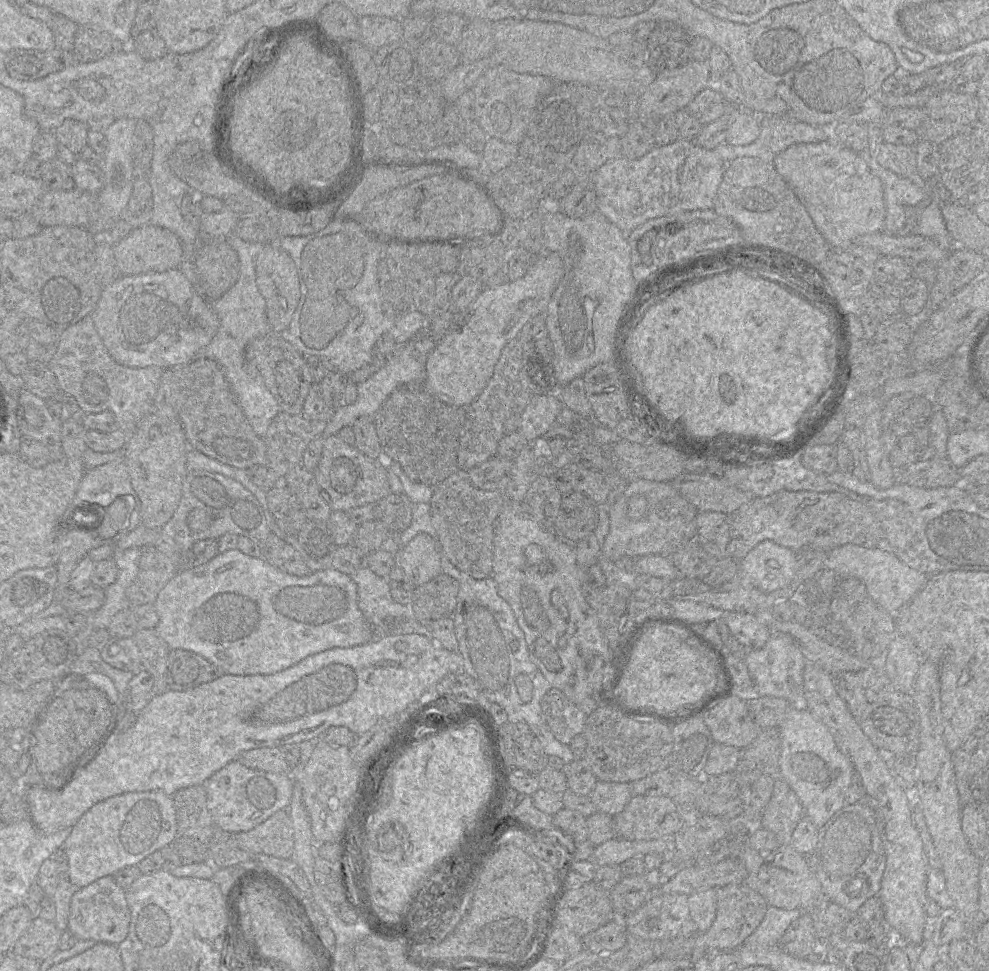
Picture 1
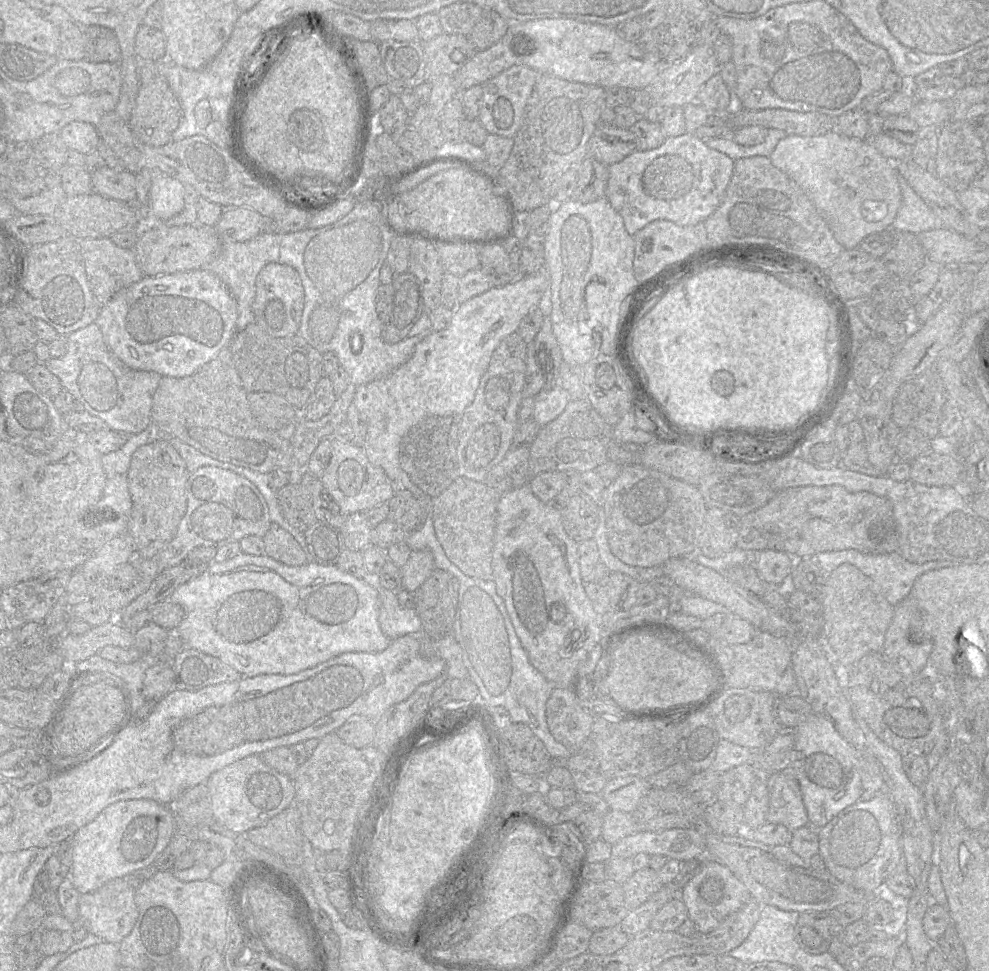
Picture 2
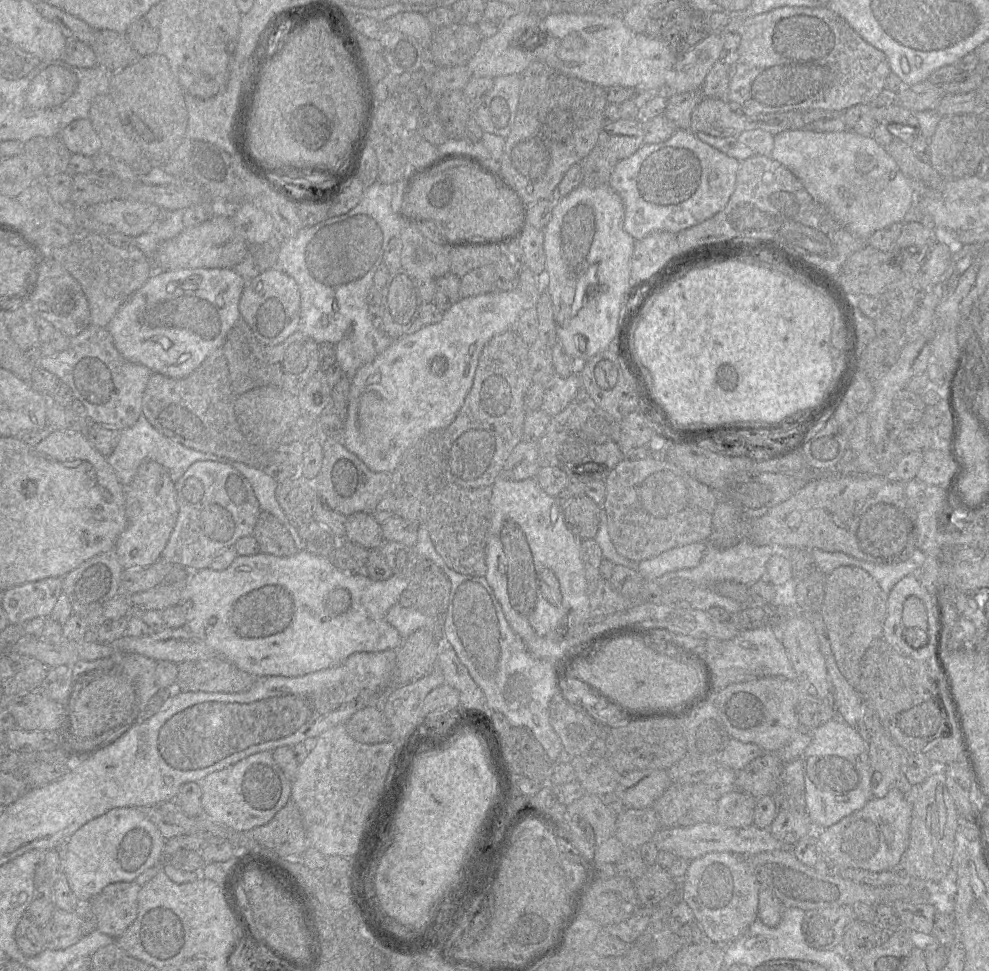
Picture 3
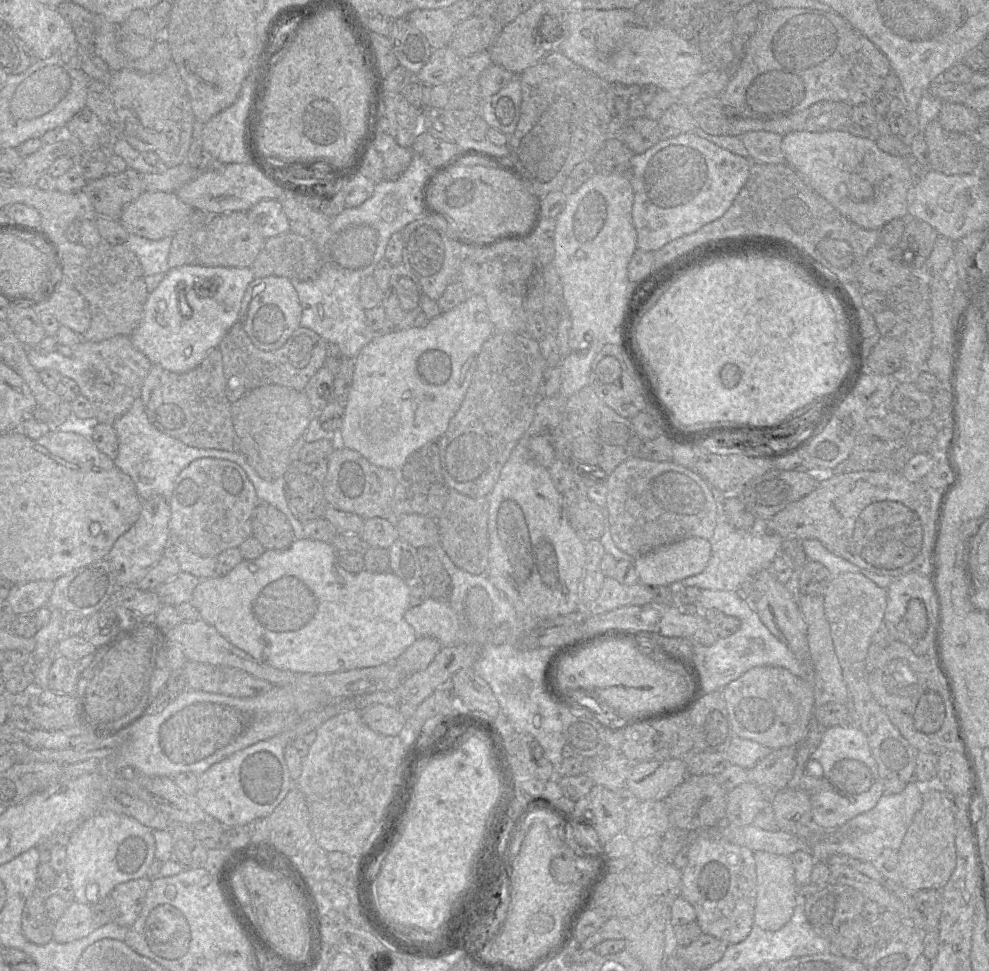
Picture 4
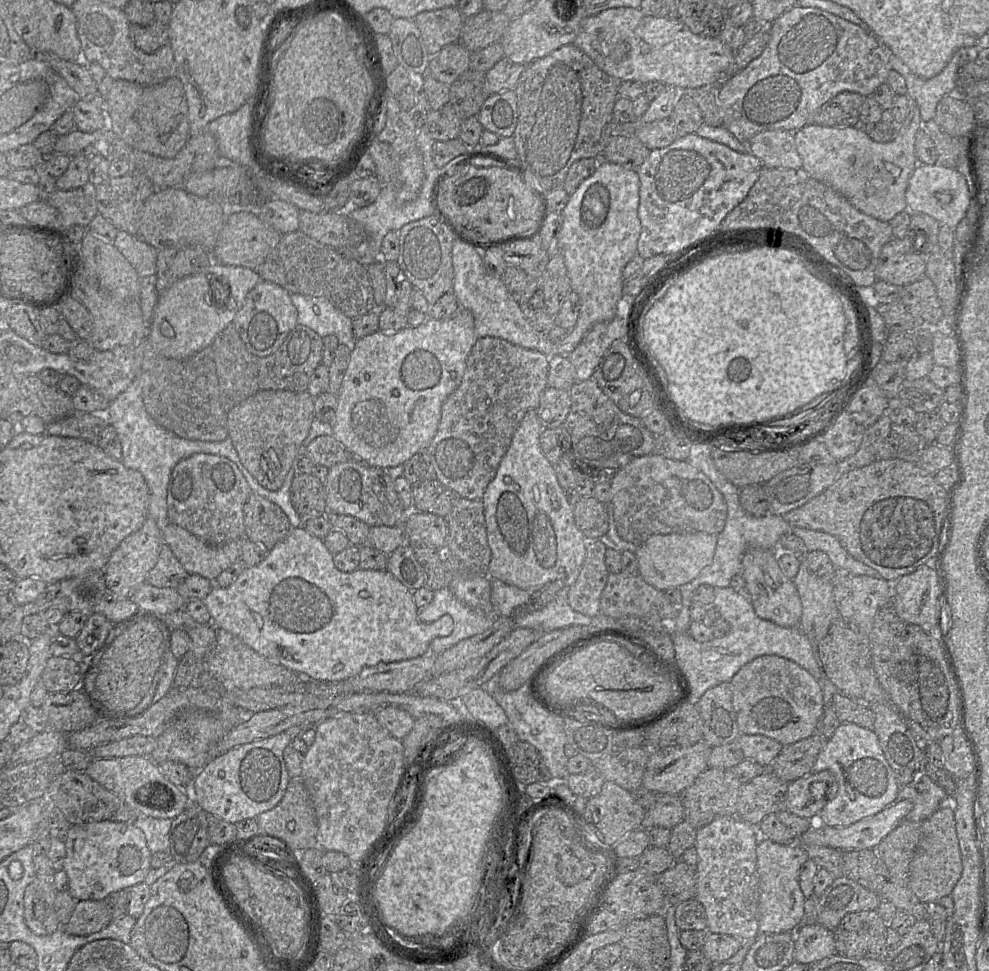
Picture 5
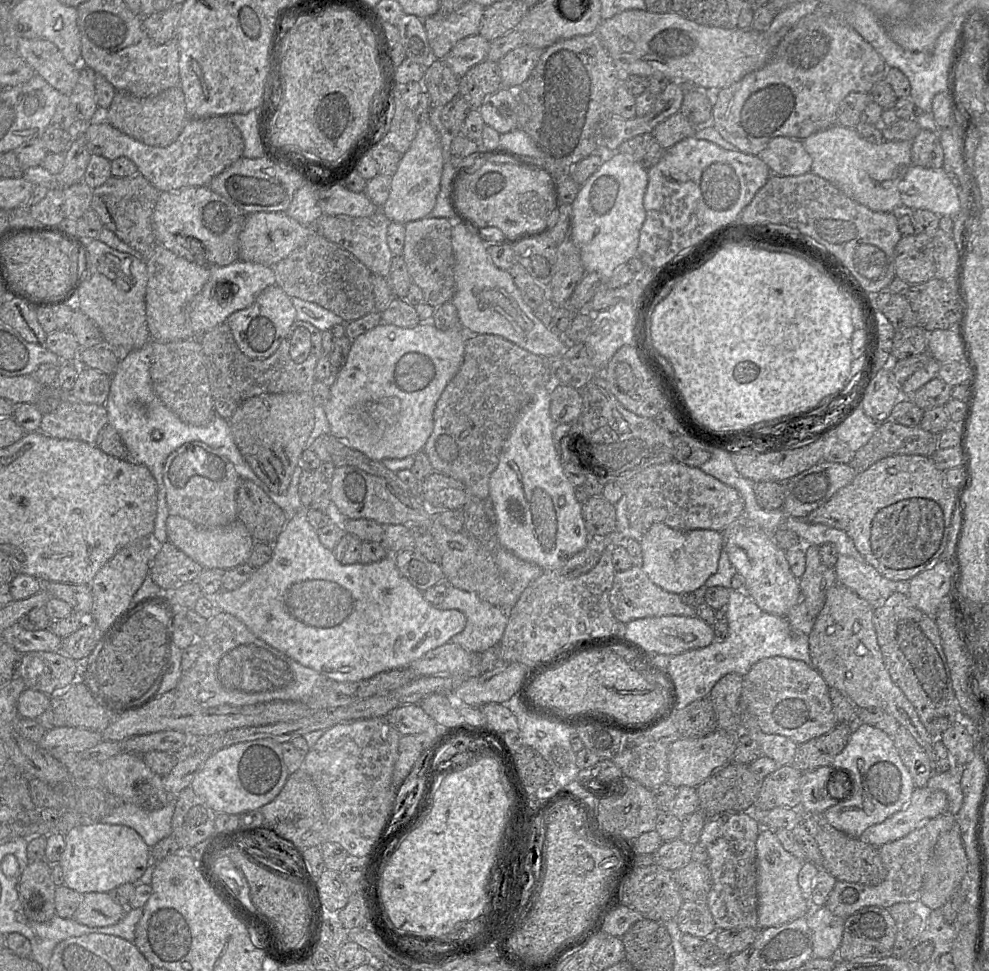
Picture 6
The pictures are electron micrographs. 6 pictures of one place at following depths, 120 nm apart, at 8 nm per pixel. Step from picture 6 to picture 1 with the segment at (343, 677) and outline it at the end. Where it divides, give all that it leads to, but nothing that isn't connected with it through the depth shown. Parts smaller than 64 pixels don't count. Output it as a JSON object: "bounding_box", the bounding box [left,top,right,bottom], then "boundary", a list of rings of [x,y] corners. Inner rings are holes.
{"bounding_box":[154,533,442,675],"boundary":[[[427,533],[414,536],[396,554],[399,565],[414,587],[421,586],[442,573],[441,548]],[[238,548],[218,553],[209,562],[185,570],[174,577],[160,591],[154,602],[159,622],[155,630],[158,635],[167,643],[171,650],[187,650],[196,653],[215,666],[221,668],[225,674],[232,675],[260,675],[273,674],[287,669],[302,659],[323,652],[331,648],[353,647],[367,643],[373,639],[373,628],[363,616],[358,607],[357,586],[352,578],[332,567],[314,571],[308,576],[298,577],[287,574],[270,564],[263,557],[252,557],[244,554]]]}

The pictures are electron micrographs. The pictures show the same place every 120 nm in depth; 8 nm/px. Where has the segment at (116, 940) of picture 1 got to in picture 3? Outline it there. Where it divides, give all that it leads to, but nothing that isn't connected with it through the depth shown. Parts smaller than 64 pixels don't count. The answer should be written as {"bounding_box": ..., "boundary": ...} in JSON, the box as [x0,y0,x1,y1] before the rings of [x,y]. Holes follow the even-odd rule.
{"bounding_box":[88,882,140,939],"boundary":[[[136,882],[112,883],[88,902],[99,932],[113,939],[125,932],[136,919],[140,888]]]}

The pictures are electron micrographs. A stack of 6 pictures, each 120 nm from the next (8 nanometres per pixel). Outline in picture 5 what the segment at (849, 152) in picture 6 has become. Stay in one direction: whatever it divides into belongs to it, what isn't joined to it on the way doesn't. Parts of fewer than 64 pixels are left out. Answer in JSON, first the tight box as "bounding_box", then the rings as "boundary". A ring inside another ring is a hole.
{"bounding_box":[793,99,923,223],"boundary":[[[909,99],[909,112],[896,134],[888,143],[873,142],[867,134],[854,127],[828,127],[816,124],[806,125],[793,132],[795,144],[802,158],[802,169],[812,178],[822,182],[846,198],[858,211],[882,222],[889,223],[896,215],[907,211],[905,193],[908,182],[919,164],[914,152],[916,133],[923,127],[919,109]]]}

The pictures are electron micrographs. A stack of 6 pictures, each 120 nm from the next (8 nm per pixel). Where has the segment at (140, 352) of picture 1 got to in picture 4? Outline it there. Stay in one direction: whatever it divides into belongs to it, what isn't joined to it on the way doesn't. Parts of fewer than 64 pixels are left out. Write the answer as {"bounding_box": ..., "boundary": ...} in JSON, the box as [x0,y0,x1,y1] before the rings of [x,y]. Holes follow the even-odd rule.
{"bounding_box":[129,263,254,374],"boundary":[[[189,263],[169,268],[156,289],[148,294],[142,320],[129,336],[132,345],[152,365],[158,365],[167,371],[181,374],[196,368],[211,350],[218,348],[224,336],[237,322],[244,293],[254,278],[250,267],[204,266]]]}

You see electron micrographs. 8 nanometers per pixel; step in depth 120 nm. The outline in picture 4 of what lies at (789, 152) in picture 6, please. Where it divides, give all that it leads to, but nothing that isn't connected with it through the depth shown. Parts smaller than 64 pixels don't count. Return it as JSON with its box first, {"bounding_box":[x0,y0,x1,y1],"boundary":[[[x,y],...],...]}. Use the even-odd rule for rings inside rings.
{"bounding_box":[740,131,786,163],"boundary":[[[751,131],[743,134],[740,138],[752,162],[786,163],[781,150],[783,136],[767,131]]]}

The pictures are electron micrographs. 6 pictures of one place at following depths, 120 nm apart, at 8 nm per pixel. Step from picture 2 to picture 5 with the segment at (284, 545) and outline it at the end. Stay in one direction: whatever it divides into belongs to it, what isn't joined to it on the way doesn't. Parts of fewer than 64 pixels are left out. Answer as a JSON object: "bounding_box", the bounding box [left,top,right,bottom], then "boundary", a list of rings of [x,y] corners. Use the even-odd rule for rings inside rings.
{"bounding_box":[243,492,292,552],"boundary":[[[253,492],[243,506],[243,514],[244,538],[259,544],[267,552],[292,529],[288,517],[278,505]]]}

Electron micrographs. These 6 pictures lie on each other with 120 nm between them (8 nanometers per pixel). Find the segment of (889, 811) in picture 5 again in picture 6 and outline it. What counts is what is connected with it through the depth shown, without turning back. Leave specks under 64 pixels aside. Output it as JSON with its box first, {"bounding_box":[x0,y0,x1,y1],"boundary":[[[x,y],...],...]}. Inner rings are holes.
{"bounding_box":[859,786,948,847],"boundary":[[[926,786],[915,788],[906,808],[883,822],[868,827],[859,839],[880,847],[908,835],[931,819],[946,813],[947,807],[948,799],[945,792]]]}

